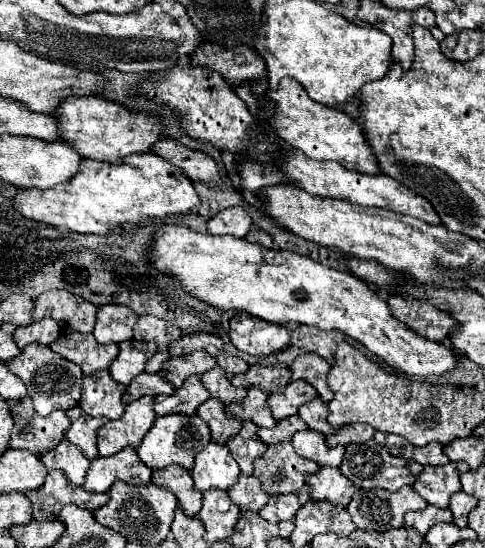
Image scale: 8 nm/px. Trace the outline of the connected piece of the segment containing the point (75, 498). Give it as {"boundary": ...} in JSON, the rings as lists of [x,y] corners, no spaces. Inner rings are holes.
{"boundary":[[[59,470],[49,472],[45,476],[43,486],[37,488],[37,490],[27,492],[25,496],[31,502],[31,516],[33,516],[33,520],[53,518],[67,504],[83,506],[85,510],[95,512],[109,498],[109,494],[87,494],[79,486],[67,486],[67,480],[63,478],[63,474],[59,474]]]}

